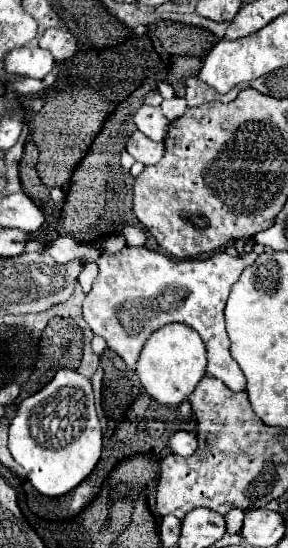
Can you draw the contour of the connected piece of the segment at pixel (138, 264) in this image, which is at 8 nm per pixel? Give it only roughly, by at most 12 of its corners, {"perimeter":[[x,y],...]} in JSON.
{"perimeter":[[257,252],[97,260],[83,318],[131,370],[157,328],[195,328],[233,392],[223,308]]}

